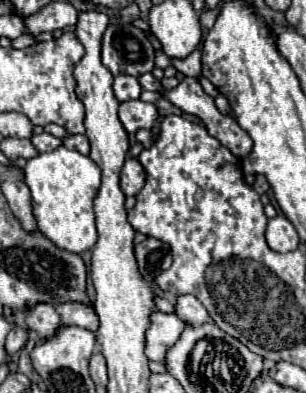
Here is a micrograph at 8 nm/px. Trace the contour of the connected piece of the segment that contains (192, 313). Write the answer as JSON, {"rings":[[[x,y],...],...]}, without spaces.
{"rings":[[[180,294],[180,296],[176,296],[174,308],[176,308],[176,316],[182,322],[190,324],[190,326],[200,326],[200,324],[204,324],[208,320],[206,308],[192,294]]]}

